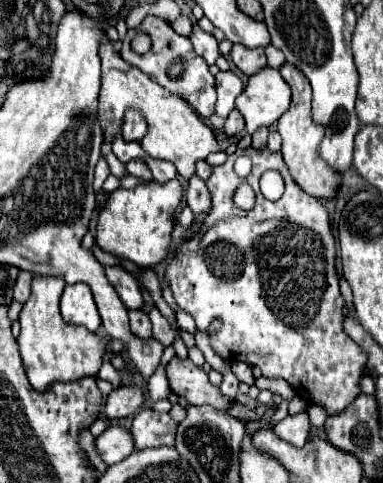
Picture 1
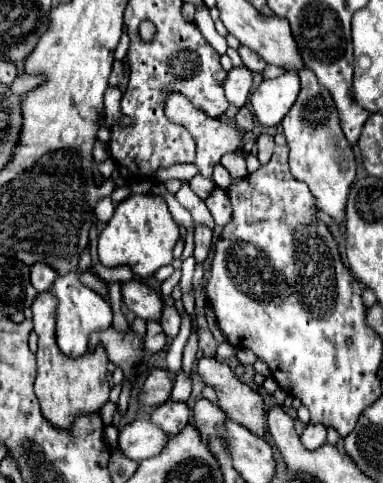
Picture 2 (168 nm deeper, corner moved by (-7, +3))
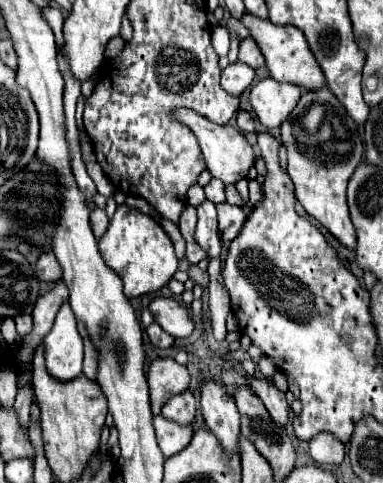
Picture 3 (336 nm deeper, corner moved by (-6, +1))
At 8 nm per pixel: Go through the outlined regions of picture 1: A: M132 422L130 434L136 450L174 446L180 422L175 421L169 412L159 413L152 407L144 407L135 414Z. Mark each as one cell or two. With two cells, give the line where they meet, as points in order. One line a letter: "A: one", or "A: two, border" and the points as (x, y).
A: one

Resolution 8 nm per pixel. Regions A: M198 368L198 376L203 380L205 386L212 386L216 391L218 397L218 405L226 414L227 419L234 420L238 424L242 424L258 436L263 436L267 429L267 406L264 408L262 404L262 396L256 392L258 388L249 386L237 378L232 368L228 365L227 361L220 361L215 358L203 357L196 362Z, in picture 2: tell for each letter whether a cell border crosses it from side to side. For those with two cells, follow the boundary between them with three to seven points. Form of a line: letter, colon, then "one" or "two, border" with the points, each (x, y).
A: one

